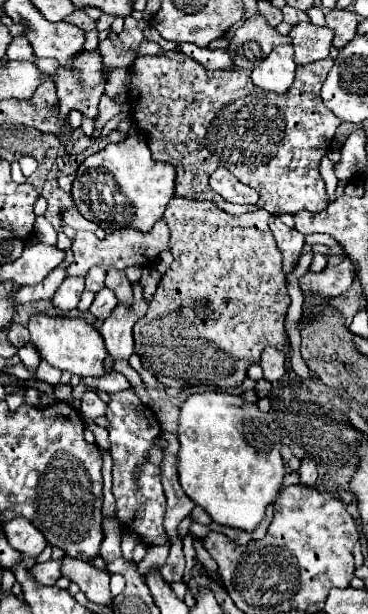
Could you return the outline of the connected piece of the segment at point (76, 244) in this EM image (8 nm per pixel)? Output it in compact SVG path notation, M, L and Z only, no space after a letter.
M159 220L157 226L153 226L153 232L149 234L143 234L133 228L121 228L113 234L107 234L107 238L103 240L99 240L93 232L77 232L71 250L73 250L73 264L69 266L67 276L85 276L89 268L95 264L103 268L115 266L119 270L125 270L127 266L145 266L155 262L163 250L169 250L169 228L163 220Z

